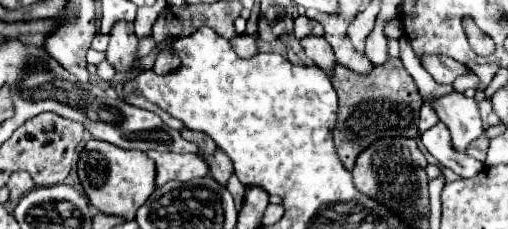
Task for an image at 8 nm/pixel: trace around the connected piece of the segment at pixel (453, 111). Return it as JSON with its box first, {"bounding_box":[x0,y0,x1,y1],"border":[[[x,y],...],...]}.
{"bounding_box":[429,93,483,151],"border":[[[449,93],[431,99],[429,105],[437,113],[439,121],[445,123],[447,129],[451,131],[455,149],[465,151],[467,145],[483,133],[479,105],[475,99],[467,99],[461,93]]]}

